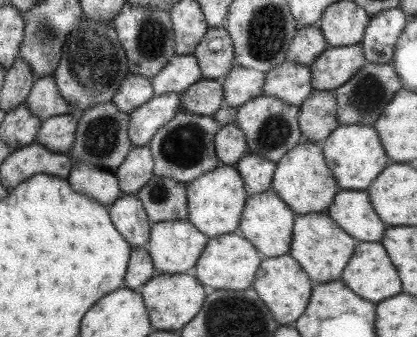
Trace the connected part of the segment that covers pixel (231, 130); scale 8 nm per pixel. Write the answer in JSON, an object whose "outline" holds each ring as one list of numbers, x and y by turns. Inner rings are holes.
{"outline":[[235,123,222,125,213,138,216,158,223,165,235,165,247,153,244,133]]}

